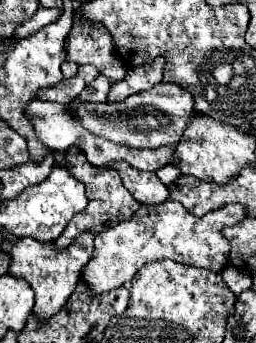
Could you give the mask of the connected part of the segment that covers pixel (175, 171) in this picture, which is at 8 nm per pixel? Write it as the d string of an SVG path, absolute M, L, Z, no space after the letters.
M168 165L168 167L162 167L160 171L156 171L156 175L162 179L162 183L164 183L166 187L170 187L170 185L172 185L172 181L174 181L174 179L178 179L182 173L180 173L180 169L178 169L178 167Z

